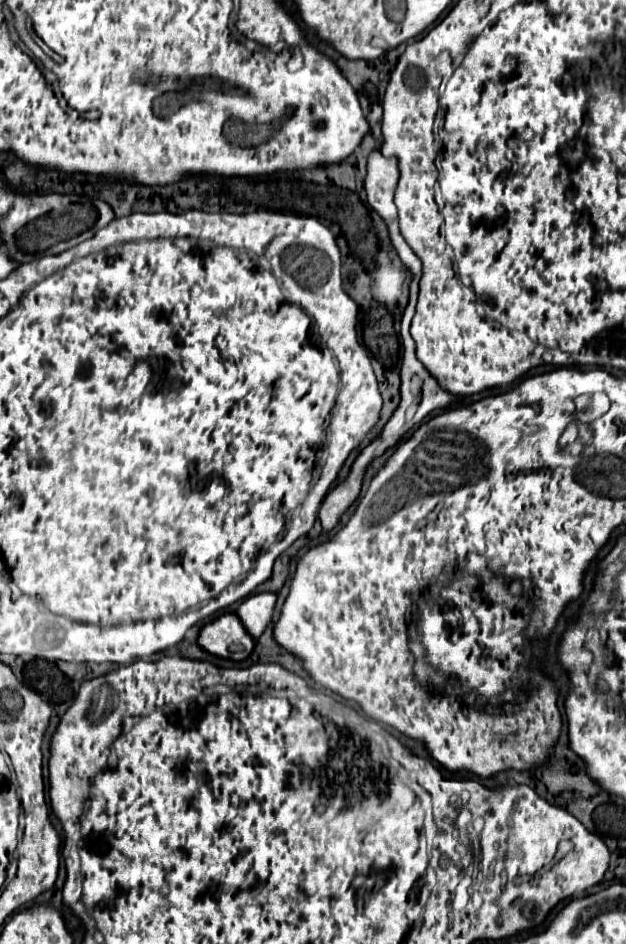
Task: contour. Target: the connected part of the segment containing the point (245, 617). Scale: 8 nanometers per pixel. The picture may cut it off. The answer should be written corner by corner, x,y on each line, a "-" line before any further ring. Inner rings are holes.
257,593
257,595
247,597
239,605
239,609
235,611
237,617
241,619
243,627
247,629
247,633
253,639
257,639
265,631
267,623
271,621
275,601
277,601
277,595
275,593

